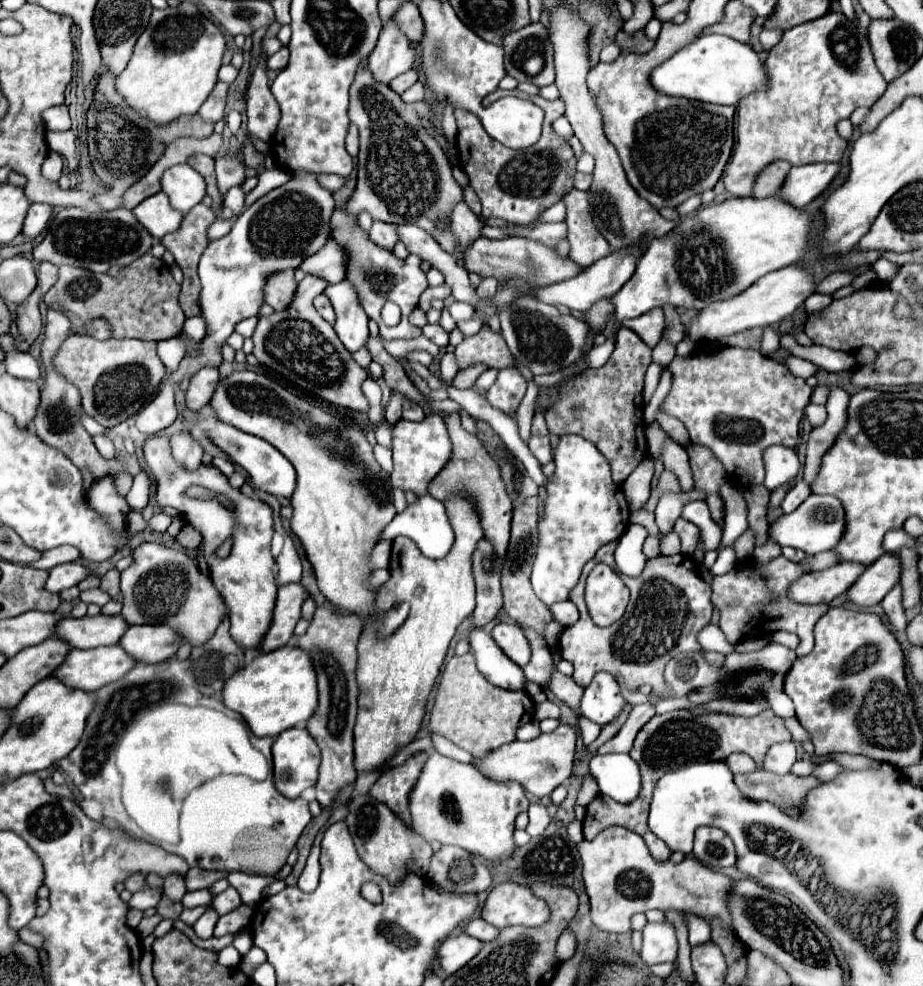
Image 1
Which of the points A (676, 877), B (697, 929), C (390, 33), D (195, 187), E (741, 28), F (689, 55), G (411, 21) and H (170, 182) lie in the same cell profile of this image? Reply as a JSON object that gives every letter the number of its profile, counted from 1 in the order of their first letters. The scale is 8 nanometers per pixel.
{"A":1,"B":2,"C":3,"D":4,"E":5,"F":6,"G":7,"H":4}

